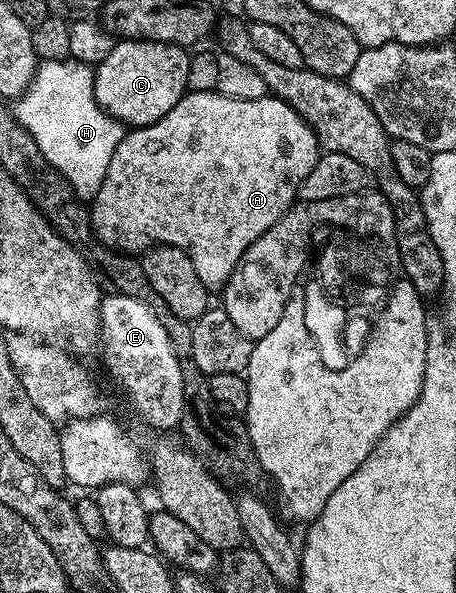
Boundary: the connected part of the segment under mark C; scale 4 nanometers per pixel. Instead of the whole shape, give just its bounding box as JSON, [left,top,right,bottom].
[95,40,190,128]

